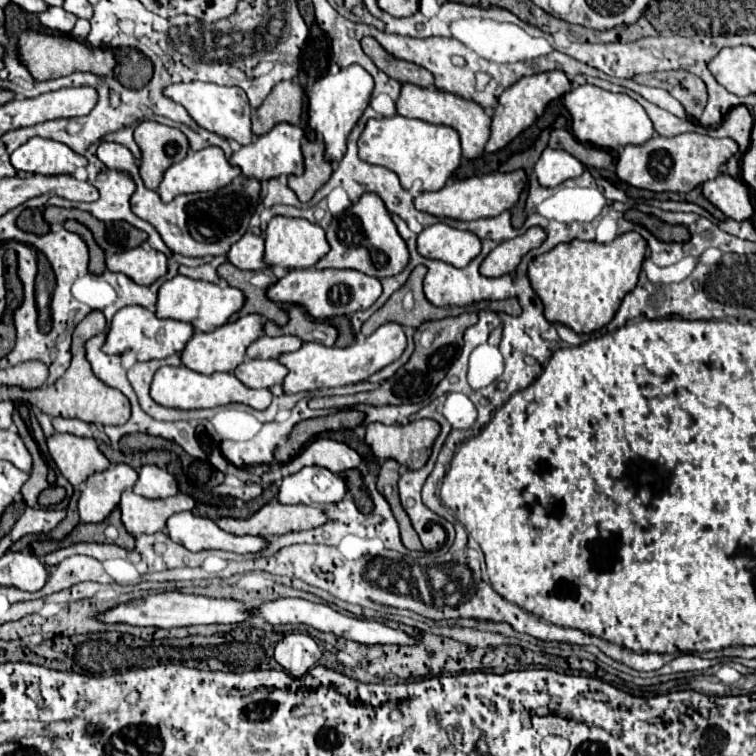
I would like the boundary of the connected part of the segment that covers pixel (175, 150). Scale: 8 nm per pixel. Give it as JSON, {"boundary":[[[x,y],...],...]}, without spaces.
{"boundary":[[[142,121],[134,131],[134,139],[142,149],[140,175],[148,189],[158,189],[164,171],[190,151],[188,139],[180,129],[156,121]]]}

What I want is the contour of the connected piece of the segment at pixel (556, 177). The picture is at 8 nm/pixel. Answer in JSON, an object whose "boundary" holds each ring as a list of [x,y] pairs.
{"boundary":[[[546,147],[534,167],[534,173],[538,175],[538,181],[542,187],[556,187],[564,183],[566,179],[580,177],[584,171],[582,163],[574,155],[562,149],[550,149]]]}

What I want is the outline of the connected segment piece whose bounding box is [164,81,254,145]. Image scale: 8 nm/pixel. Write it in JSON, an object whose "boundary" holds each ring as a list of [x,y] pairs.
{"boundary":[[[190,81],[190,83],[176,83],[176,85],[170,85],[164,89],[164,95],[174,99],[176,103],[184,105],[186,111],[192,115],[192,119],[224,137],[224,139],[230,139],[230,141],[236,141],[240,145],[248,145],[254,137],[252,129],[250,129],[250,117],[252,117],[252,107],[246,99],[246,93],[240,89],[240,87],[220,87],[220,85],[214,85],[214,83],[204,83],[204,81]]]}

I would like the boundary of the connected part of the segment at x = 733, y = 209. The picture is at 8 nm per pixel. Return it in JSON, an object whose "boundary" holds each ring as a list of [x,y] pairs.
{"boundary":[[[718,175],[716,179],[706,181],[702,189],[704,189],[704,197],[712,205],[716,205],[726,217],[736,219],[736,221],[744,221],[752,217],[754,213],[752,195],[746,183],[730,175]]]}

